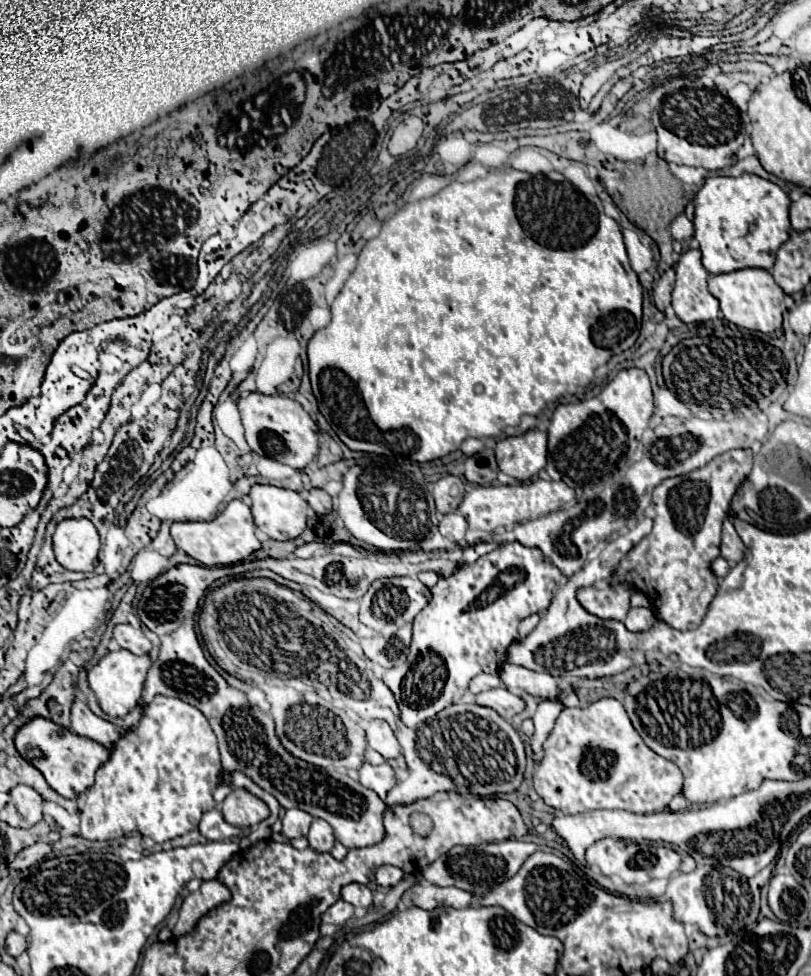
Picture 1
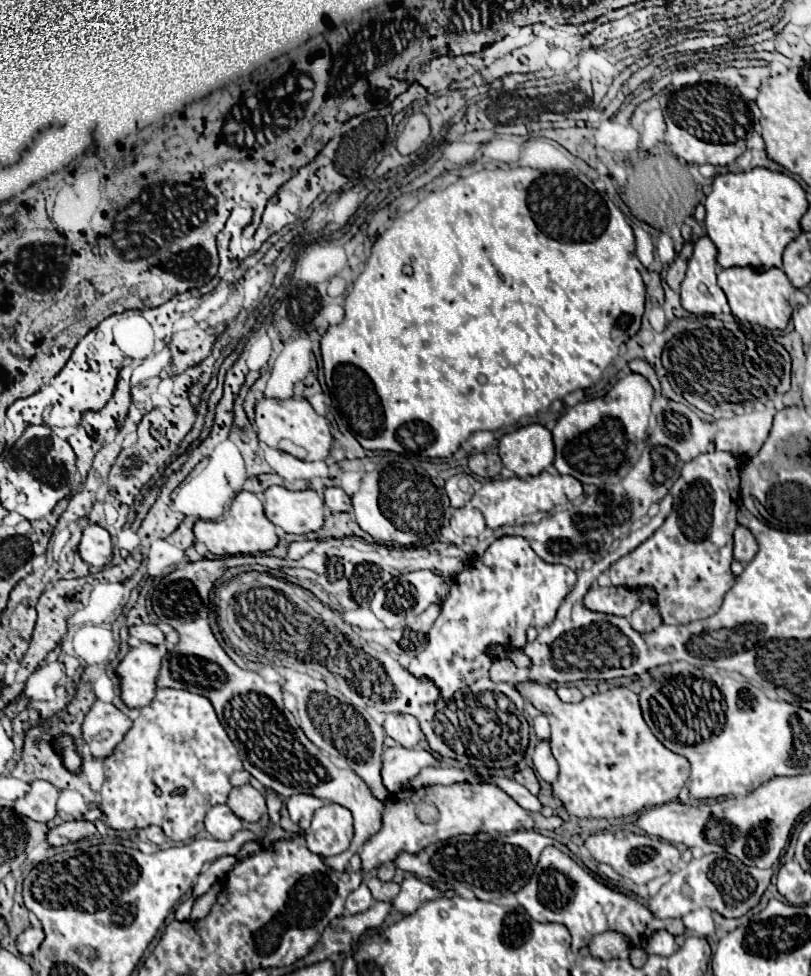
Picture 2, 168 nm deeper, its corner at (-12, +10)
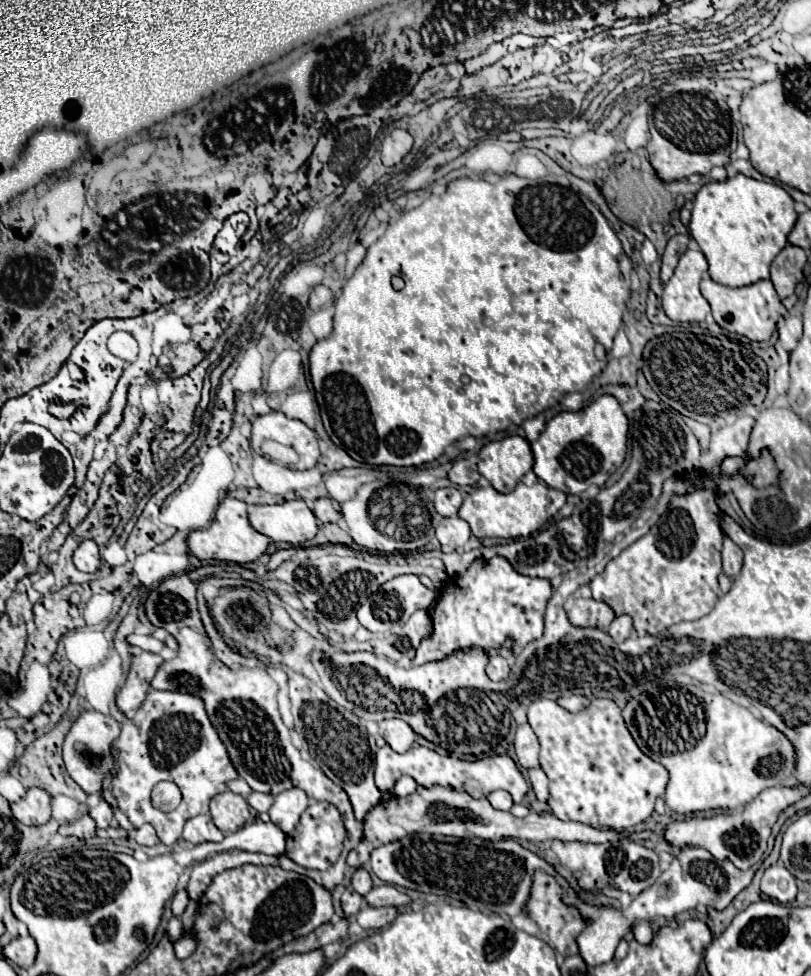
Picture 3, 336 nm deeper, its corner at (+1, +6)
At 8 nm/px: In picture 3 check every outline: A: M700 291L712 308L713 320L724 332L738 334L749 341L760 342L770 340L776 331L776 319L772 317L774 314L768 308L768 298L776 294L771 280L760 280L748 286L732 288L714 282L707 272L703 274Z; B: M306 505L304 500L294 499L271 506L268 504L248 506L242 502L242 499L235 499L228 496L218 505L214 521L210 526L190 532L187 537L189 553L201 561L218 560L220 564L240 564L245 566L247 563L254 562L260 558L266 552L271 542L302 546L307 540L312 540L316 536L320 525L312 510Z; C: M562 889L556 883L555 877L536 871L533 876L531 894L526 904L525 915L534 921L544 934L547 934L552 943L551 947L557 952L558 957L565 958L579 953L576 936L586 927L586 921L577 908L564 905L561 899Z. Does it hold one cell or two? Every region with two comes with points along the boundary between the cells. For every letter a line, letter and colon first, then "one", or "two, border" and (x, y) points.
A: one
B: two, border (248, 506), (246, 512), (249, 523), (271, 541)
C: one

